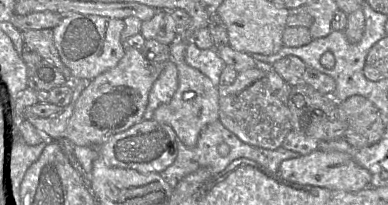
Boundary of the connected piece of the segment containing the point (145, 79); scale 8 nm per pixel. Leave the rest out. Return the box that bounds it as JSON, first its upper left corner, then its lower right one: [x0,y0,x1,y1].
[64,48,164,146]

